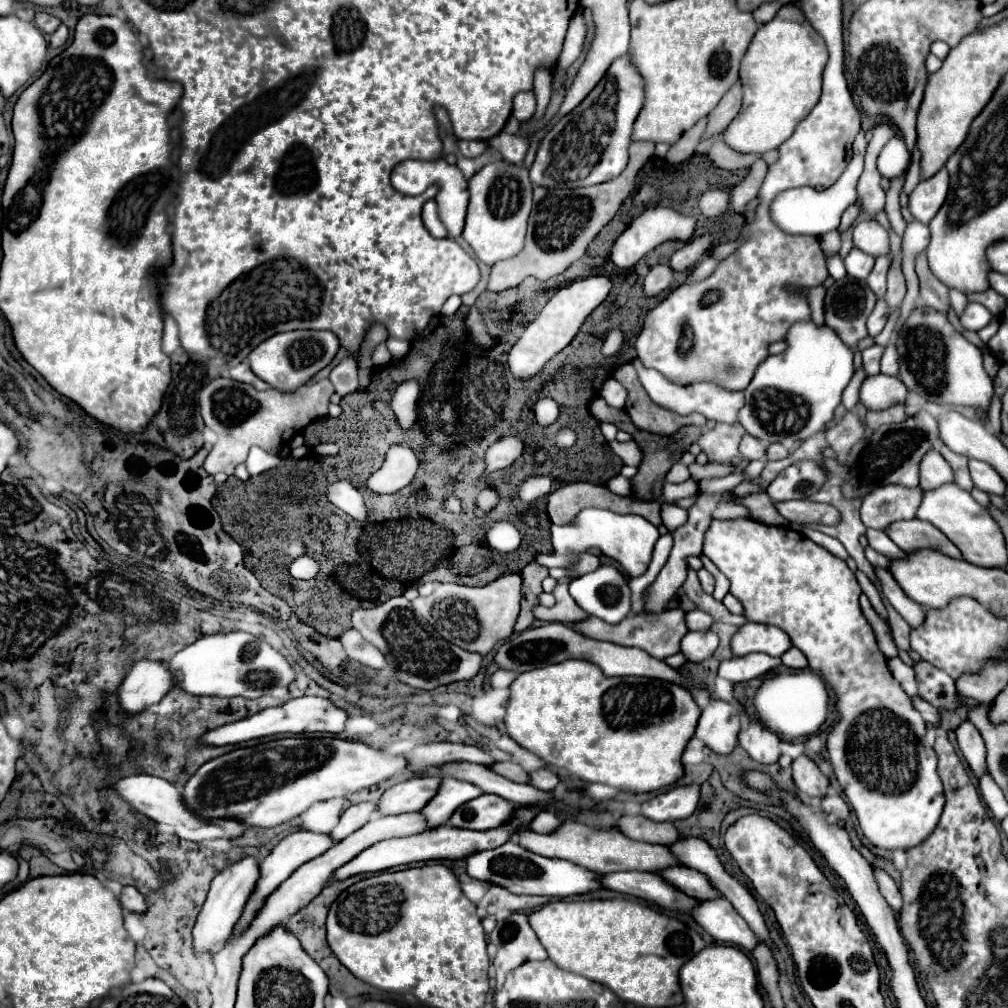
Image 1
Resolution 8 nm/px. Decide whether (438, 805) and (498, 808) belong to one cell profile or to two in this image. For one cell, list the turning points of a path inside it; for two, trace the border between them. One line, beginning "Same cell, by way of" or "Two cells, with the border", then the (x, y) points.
Two cells, with the border (447, 824), (458, 807), (468, 803), (468, 801), (472, 801), (472, 799), (476, 799), (476, 797), (480, 797), (483, 793)

